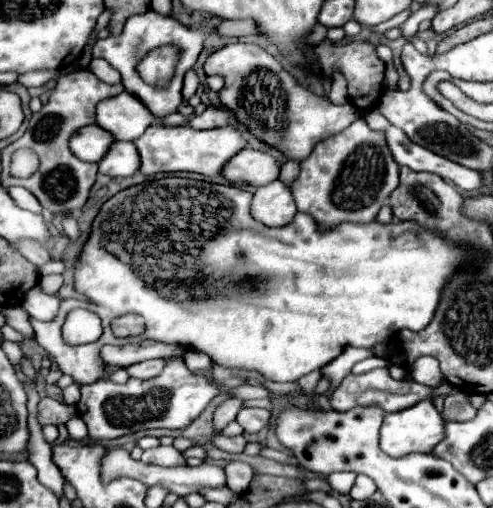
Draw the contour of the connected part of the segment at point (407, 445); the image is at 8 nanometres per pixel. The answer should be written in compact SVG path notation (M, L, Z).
M424 400L418 402L416 406L384 416L384 424L380 428L380 450L392 458L410 452L432 452L434 444L438 444L438 440L442 438L444 438L444 418L430 400Z

